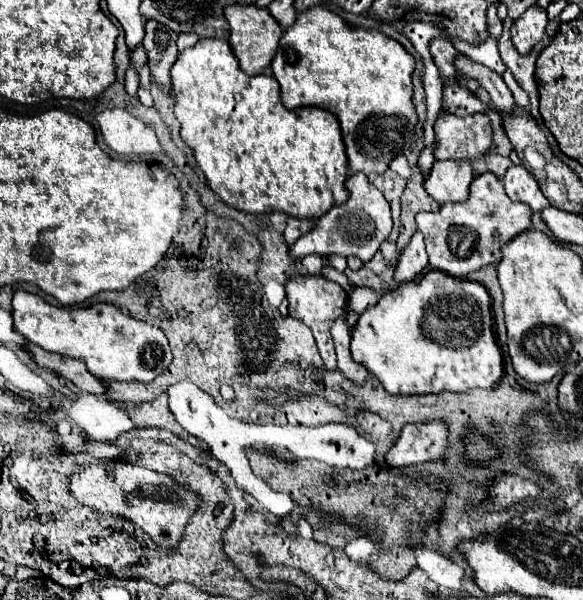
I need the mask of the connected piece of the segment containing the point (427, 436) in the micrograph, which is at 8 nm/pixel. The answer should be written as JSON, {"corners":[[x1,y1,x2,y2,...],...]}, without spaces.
{"corners":[[429,420,421,424,405,424,395,444,387,450,385,462,391,468,403,468,411,464,445,462,449,442,449,428,443,420]]}

